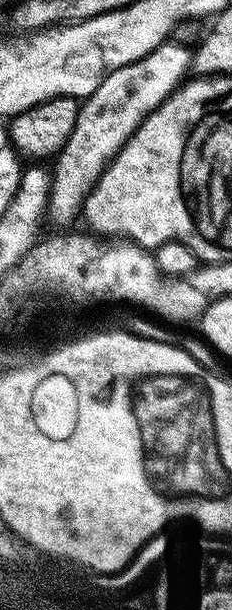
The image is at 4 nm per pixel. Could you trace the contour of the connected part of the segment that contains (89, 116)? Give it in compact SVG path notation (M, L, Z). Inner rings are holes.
M166 43L155 51L143 55L143 59L139 59L135 63L127 63L127 67L119 67L119 71L111 71L111 75L107 75L103 79L103 83L99 83L99 87L95 87L93 94L80 102L75 119L75 131L71 131L67 143L56 158L56 160L58 159L57 173L55 169L55 178L52 180L49 194L48 216L52 220L54 217L57 221L69 221L73 216L78 216L83 200L94 183L100 178L108 162L113 159L116 153L120 152L127 143L127 139L131 139L131 135L141 126L141 121L151 111L160 107L179 88L182 82L186 80L187 74L185 72L190 72L190 69L190 46Z

